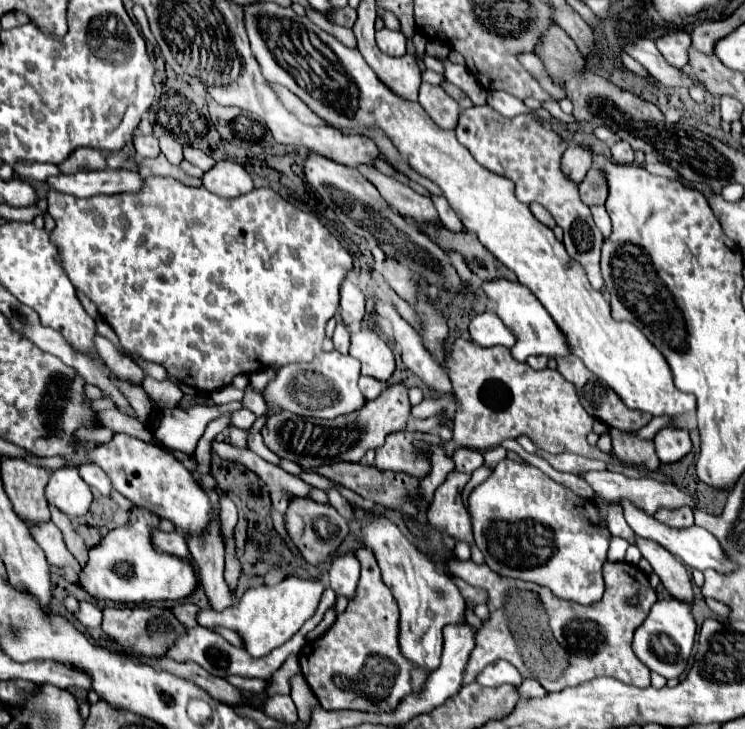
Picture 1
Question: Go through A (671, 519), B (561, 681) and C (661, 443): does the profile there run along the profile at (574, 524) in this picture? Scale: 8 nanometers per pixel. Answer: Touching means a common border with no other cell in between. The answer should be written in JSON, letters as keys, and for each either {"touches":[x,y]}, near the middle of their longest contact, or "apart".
{"A":"apart","B":{"touches":[549,588]},"C":"apart"}

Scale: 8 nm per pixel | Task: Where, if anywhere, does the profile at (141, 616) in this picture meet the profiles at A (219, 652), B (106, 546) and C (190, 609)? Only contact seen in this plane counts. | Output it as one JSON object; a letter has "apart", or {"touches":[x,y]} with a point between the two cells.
{"A":{"touches":[175,642]},"B":{"touches":[130,604]},"C":{"touches":[178,619]}}

